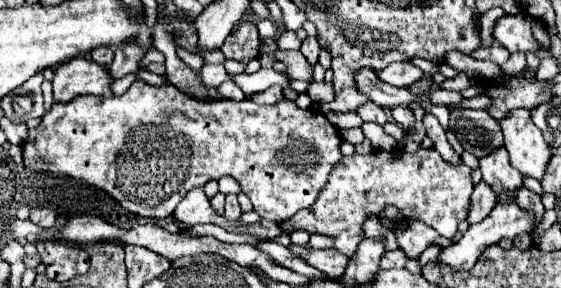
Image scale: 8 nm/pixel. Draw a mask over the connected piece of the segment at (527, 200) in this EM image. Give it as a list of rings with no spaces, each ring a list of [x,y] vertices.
[[[525,187],[519,189],[515,201],[517,201],[519,207],[525,207],[525,209],[531,209],[531,205],[537,205],[537,197],[533,193],[529,193]]]

